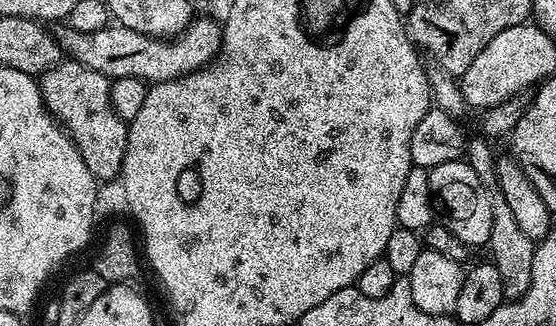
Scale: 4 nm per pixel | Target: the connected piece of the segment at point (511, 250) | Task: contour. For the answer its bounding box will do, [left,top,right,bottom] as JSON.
[466,139,536,301]

